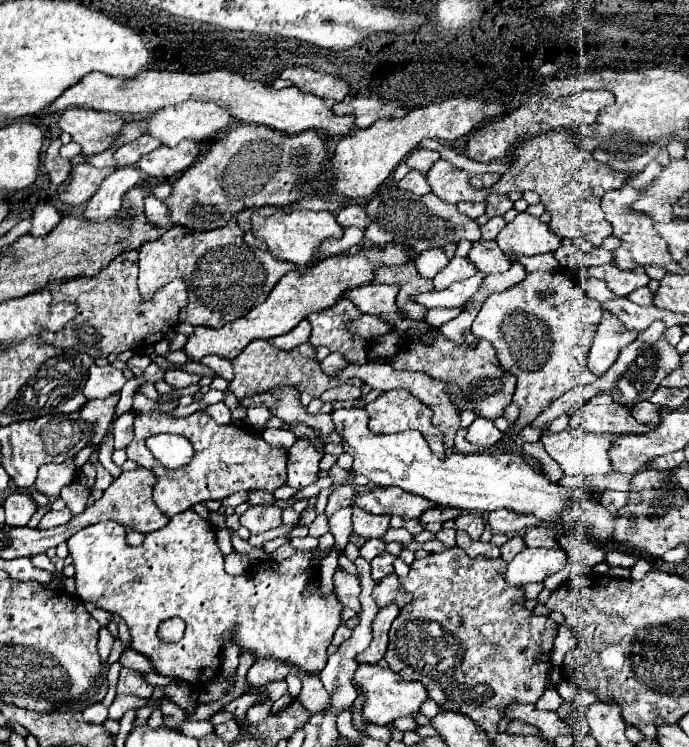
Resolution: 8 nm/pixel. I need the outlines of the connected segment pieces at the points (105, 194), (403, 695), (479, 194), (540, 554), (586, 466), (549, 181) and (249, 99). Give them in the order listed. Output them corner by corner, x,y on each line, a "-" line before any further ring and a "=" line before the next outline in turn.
121,167
115,173
111,173
99,187
99,191
89,199
83,217
93,223
103,223
117,215
123,205
123,195
133,189
143,179
139,169
133,167
=
359,665
355,673
355,681
367,695
367,703
363,707
363,715
367,721
375,725
391,725
399,717
409,717
421,713
421,705
427,701
427,691
417,681
405,681
397,673
389,671
389,667
379,665
=
439,159
427,173
427,181
431,191
447,201
447,203
461,203
461,201
485,201
489,191
477,191
469,185
467,173
453,167
449,161
=
525,547
507,565
505,581
511,587
525,587
529,583
541,583
547,575
557,573
565,565
563,549
529,549
=
581,429
543,433
539,439
545,451
561,465
565,475
607,475
611,473
609,443
605,435
=
561,129
537,135
519,145
513,153
511,171
507,171
491,191
497,191
499,195
511,191
535,191
541,197
545,211
551,213
549,227
555,235
559,235
561,239
583,237
599,247
601,241
613,231
613,227
609,227
609,223
601,215
601,197
609,189
619,189
627,179
627,175
595,161
591,153
579,151
579,147
575,145
575,135
=
217,69
209,73
175,73
175,71
141,71
133,79
107,77
101,73
89,73
85,87
91,89
91,109
119,113
119,115
151,115
167,105
177,105
189,99
219,103
241,123
267,125
287,135
297,135
307,129
323,129
331,135
349,135
353,131
353,115
337,117
317,95
303,93
297,87
273,89
259,81
245,81
241,75

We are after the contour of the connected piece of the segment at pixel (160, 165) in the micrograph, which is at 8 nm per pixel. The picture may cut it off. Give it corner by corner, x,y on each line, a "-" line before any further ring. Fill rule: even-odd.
183,141
177,147
165,147
147,153
139,161
139,169
149,177
171,177
179,171
185,171
195,157
199,155
199,147
195,141

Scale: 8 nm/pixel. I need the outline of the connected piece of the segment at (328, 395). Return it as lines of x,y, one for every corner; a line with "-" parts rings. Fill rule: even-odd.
343,383
343,385
337,385
337,387
333,387
333,389
329,389
329,391
325,391
323,395
321,395
321,399
323,401
339,401
339,399
359,399
361,397
361,389
359,387
355,387
355,385
347,385
347,383

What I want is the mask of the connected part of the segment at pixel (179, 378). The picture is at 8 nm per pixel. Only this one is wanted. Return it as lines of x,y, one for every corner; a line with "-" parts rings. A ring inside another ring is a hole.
169,369
165,371
165,383
169,383
171,387
175,389
183,389
183,387
189,387
189,385
197,385
201,379
201,375
193,375
193,373
187,373
187,371
181,371
181,369

